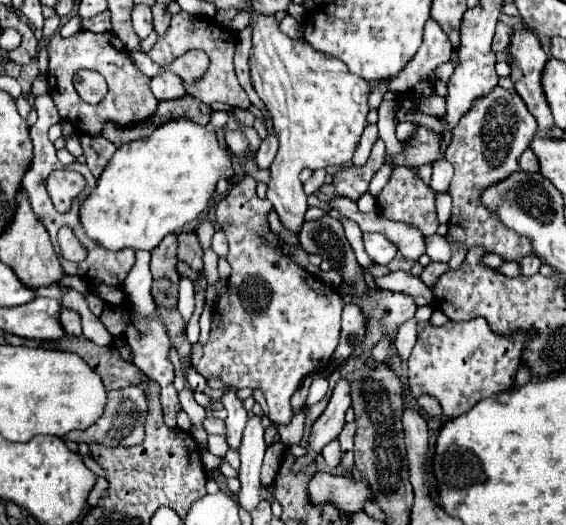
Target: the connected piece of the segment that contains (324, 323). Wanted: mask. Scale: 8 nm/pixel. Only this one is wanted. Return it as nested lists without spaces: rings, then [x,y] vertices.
[[[241,166],[239,184],[233,184],[231,190],[229,190],[229,194],[227,194],[227,196],[219,202],[219,206],[217,206],[217,222],[221,224],[221,230],[225,233],[227,242],[229,242],[229,264],[231,264],[231,268],[233,268],[233,272],[231,272],[231,290],[225,292],[225,294],[219,298],[219,302],[217,302],[217,304],[219,304],[219,310],[217,310],[217,314],[215,314],[215,318],[213,318],[213,324],[211,324],[209,342],[207,342],[205,346],[199,346],[199,344],[193,346],[193,366],[195,366],[205,378],[217,376],[217,378],[221,378],[225,384],[229,384],[229,386],[233,386],[233,388],[259,388],[259,390],[263,390],[265,400],[267,400],[267,406],[269,406],[271,422],[273,422],[273,424],[289,424],[289,420],[291,420],[291,406],[289,406],[291,394],[299,388],[301,380],[303,380],[307,374],[311,374],[311,372],[323,372],[323,370],[329,366],[329,360],[331,360],[331,356],[333,356],[333,352],[335,352],[335,348],[337,348],[337,342],[339,342],[339,334],[341,334],[341,310],[343,310],[345,302],[343,302],[341,294],[339,294],[335,288],[325,286],[317,276],[305,272],[305,270],[299,268],[295,262],[291,262],[287,256],[283,256],[281,246],[279,246],[275,234],[271,232],[271,228],[269,228],[269,224],[267,224],[267,212],[271,210],[271,202],[269,202],[269,200],[257,198],[257,194],[255,194],[255,184],[257,184],[257,182],[255,182],[255,180],[243,170],[243,166]]]

